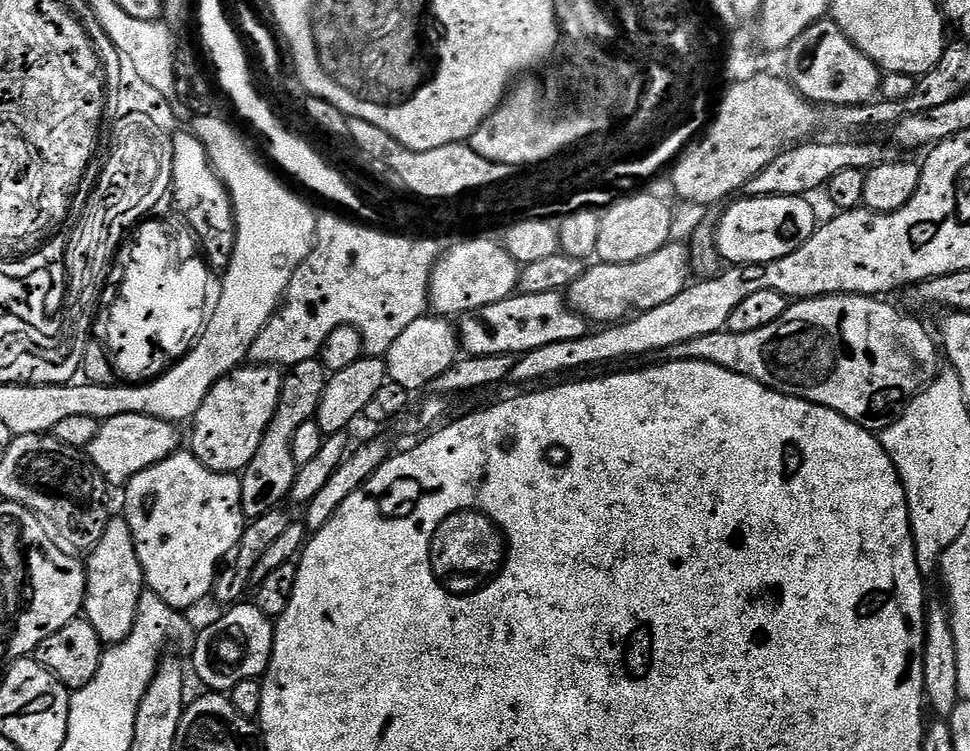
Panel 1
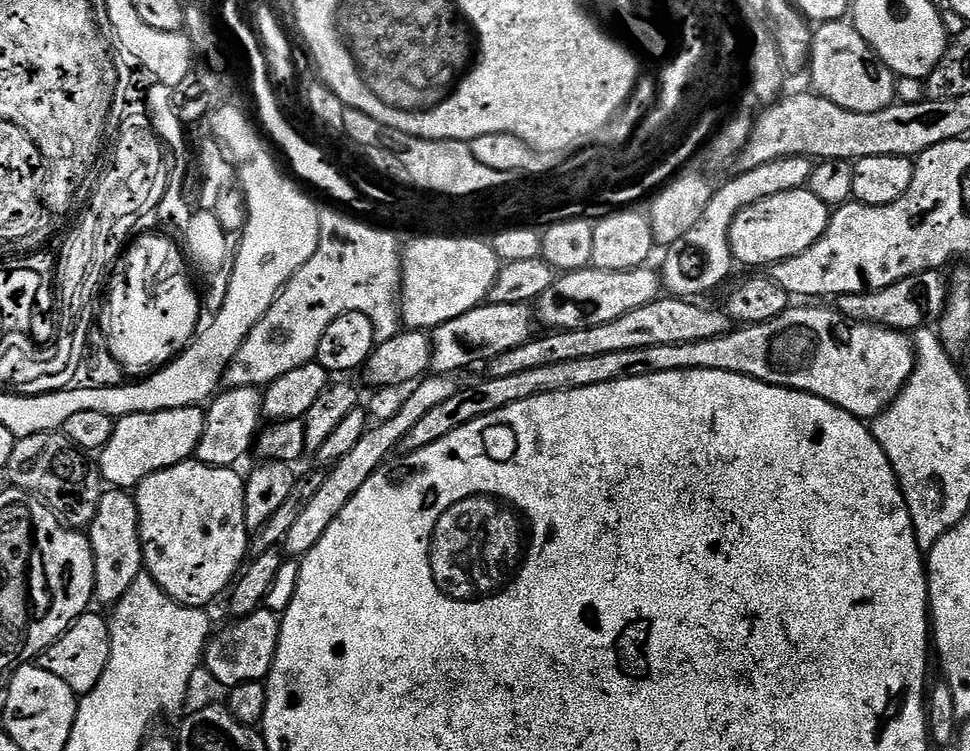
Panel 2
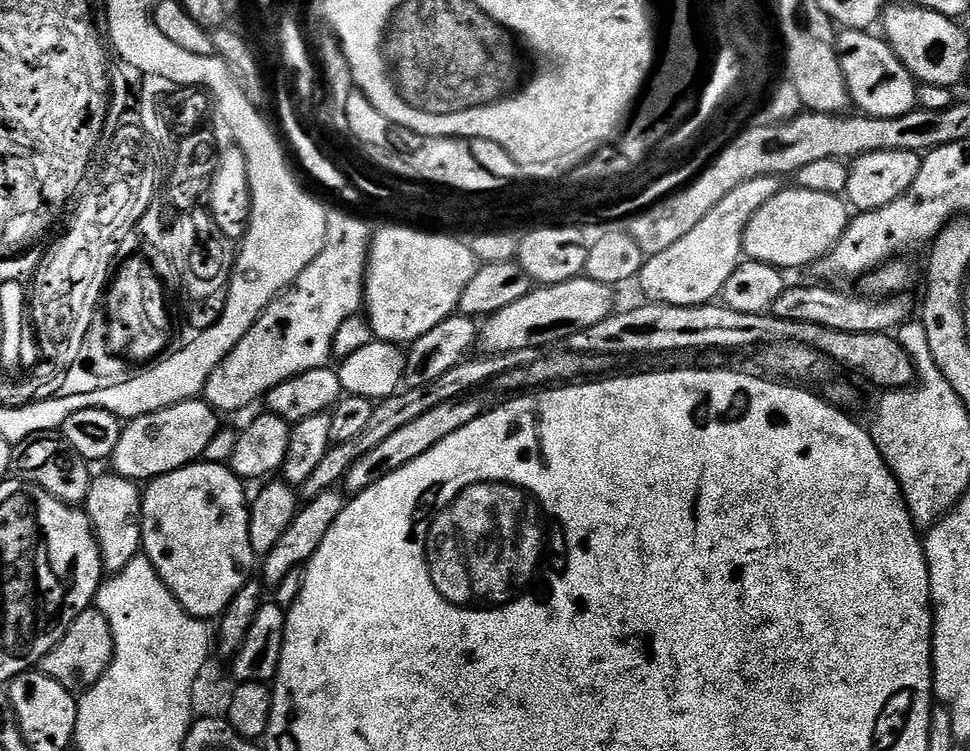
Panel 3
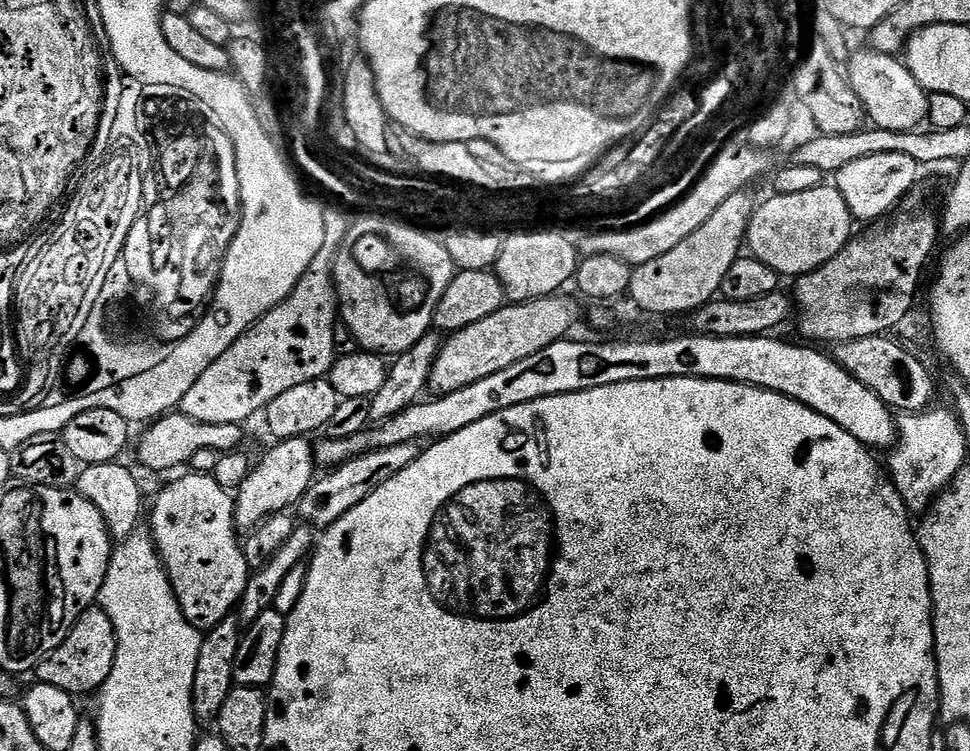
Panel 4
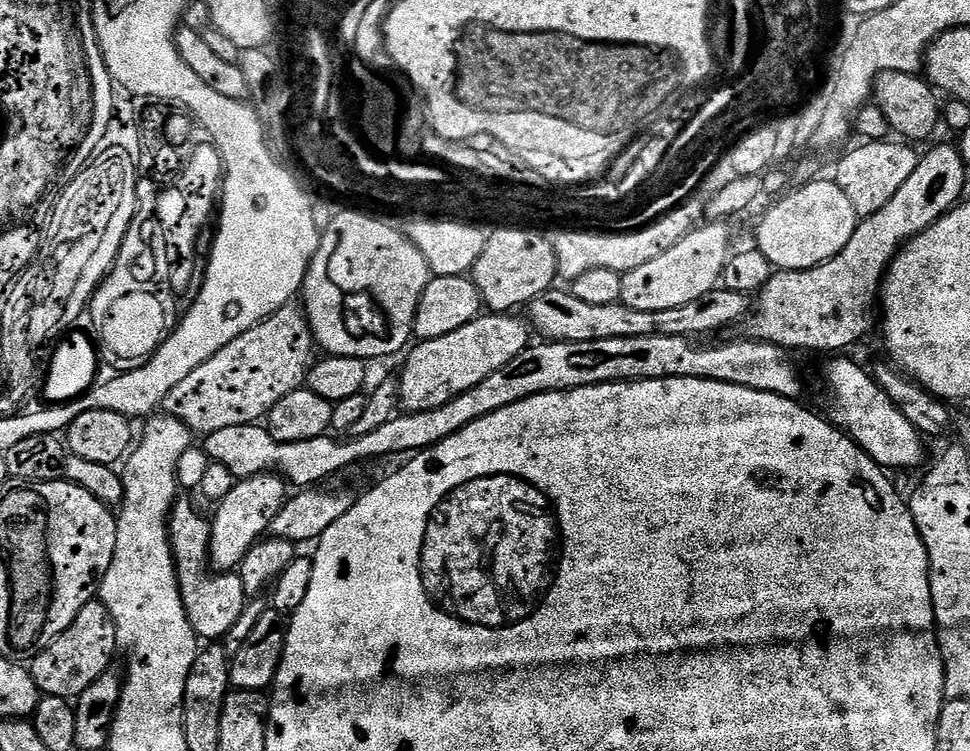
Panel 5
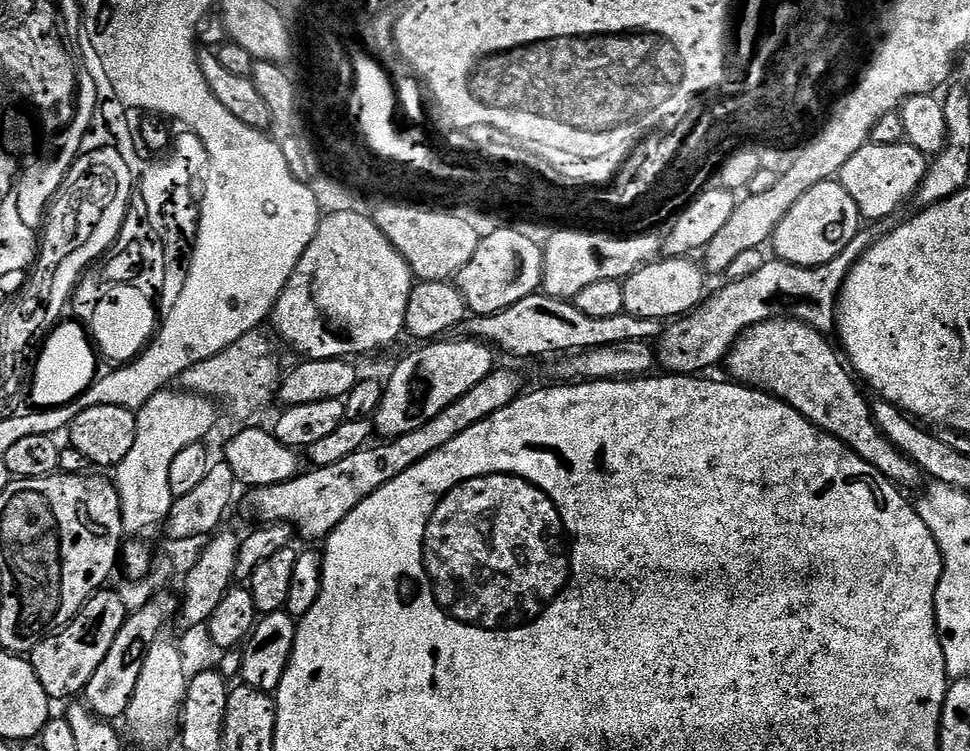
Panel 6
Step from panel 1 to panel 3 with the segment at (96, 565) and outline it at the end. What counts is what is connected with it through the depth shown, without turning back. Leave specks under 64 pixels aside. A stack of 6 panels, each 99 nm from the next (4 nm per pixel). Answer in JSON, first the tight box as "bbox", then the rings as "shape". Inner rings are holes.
{"bbox":[84,472,143,573],"shape":[[[113,472],[95,475],[85,500],[84,508],[91,518],[100,546],[105,573],[126,570],[126,566],[141,551],[141,502],[143,495],[139,485]]]}

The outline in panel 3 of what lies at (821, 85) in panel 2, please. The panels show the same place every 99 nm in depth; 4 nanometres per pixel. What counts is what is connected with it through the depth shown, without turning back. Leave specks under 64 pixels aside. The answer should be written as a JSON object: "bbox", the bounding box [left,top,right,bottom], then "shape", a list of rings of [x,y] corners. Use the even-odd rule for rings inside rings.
{"bbox":[834,30,917,118],"shape":[[[844,30],[835,37],[834,45],[840,61],[840,75],[844,77],[844,85],[848,88],[848,98],[856,104],[861,113],[874,118],[898,118],[916,108],[917,81],[904,64],[893,54],[892,49],[879,35],[871,36],[868,30]]]}

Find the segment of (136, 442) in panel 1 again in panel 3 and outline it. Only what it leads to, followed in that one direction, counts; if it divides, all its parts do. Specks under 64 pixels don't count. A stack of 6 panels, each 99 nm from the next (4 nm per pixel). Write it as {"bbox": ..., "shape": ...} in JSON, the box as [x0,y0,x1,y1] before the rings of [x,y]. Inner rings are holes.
{"bbox":[111,398,222,482],"shape":[[[197,398],[173,402],[168,408],[129,420],[123,425],[118,438],[118,446],[112,455],[111,471],[135,482],[151,482],[157,476],[164,476],[168,472],[184,468],[193,463],[194,458],[203,457],[206,446],[210,446],[210,442],[214,442],[214,438],[222,430],[219,419],[221,420],[221,417],[215,408],[211,408],[203,399]]]}

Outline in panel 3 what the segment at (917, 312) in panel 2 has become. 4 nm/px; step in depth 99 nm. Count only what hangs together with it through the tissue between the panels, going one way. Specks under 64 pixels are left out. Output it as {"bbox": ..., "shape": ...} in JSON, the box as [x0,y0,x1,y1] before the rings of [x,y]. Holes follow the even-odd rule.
{"bbox":[770,282,914,334],"shape":[[[812,282],[807,288],[804,284],[796,284],[785,287],[782,294],[778,294],[778,302],[770,309],[771,315],[782,322],[804,322],[814,326],[822,326],[826,330],[842,330],[846,334],[885,334],[895,333],[902,325],[909,323],[914,316],[914,304],[912,308],[911,295],[901,294],[885,298],[867,298],[853,294],[850,296],[844,292],[835,292],[835,287],[825,286],[820,282]]]}

